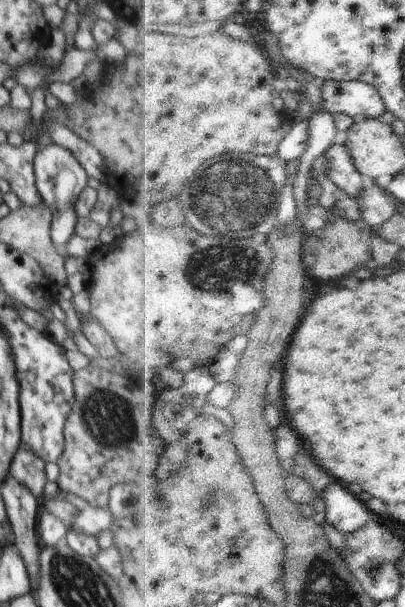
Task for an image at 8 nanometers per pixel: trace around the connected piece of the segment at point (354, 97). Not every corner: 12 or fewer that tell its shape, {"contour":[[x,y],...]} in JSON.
{"contour":[[326,81],[324,107],[354,119],[388,113],[362,81]]}

